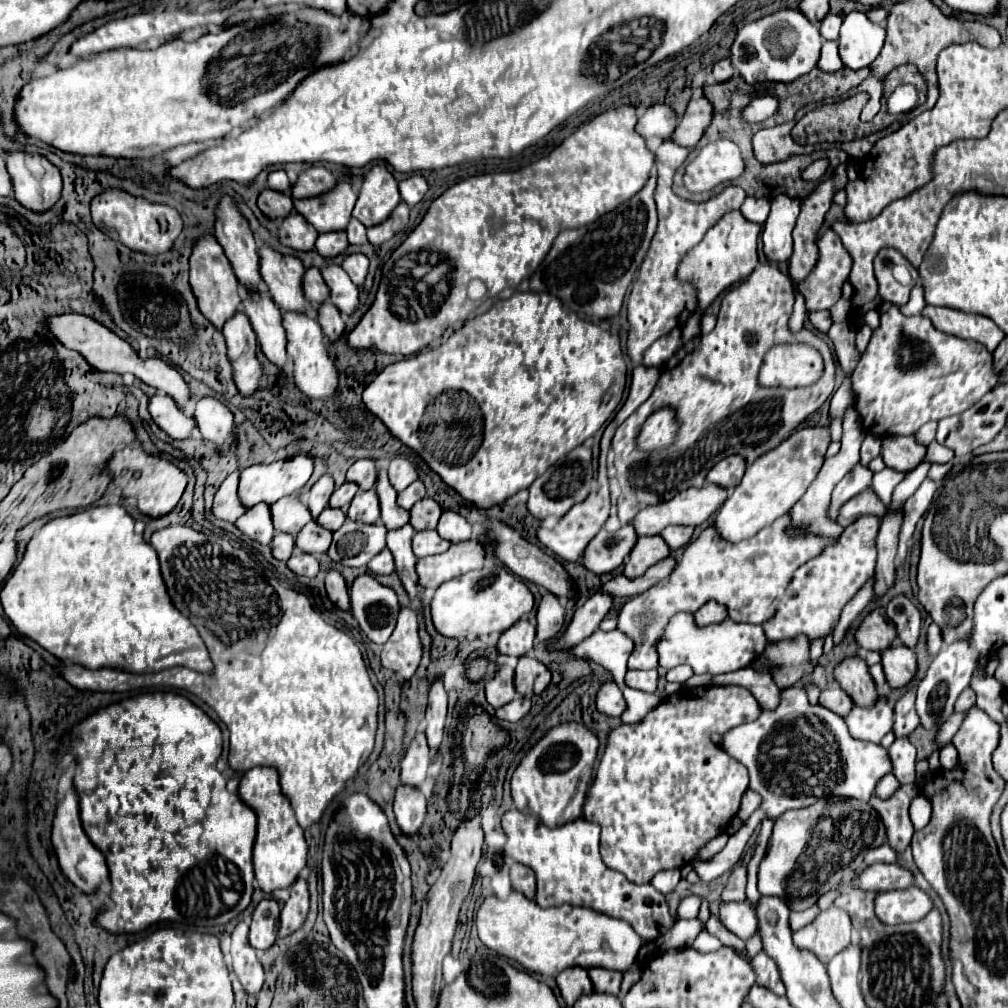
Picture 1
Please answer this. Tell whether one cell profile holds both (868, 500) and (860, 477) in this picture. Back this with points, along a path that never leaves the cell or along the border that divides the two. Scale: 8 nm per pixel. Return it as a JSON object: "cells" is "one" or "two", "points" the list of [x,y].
{"cells":"two","points":[[837,524],[839,510],[842,509],[842,505],[863,492],[863,490],[872,487]]}

